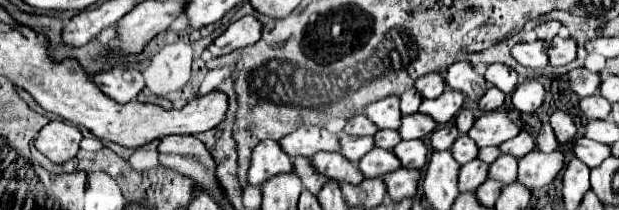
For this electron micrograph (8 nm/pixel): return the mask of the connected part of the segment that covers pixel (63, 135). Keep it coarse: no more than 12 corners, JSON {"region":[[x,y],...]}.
{"region":[[49,121],[35,147],[53,163],[79,151],[79,127]]}

